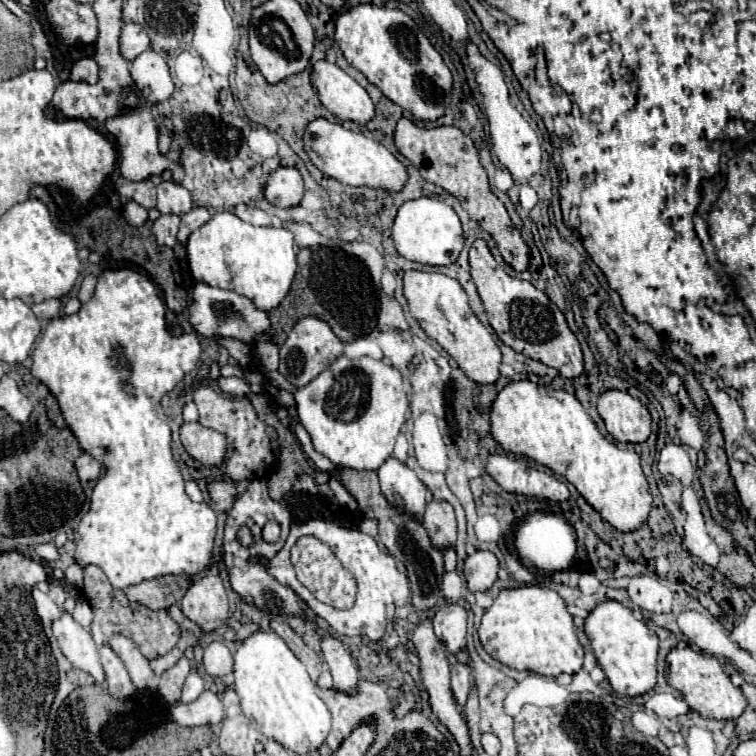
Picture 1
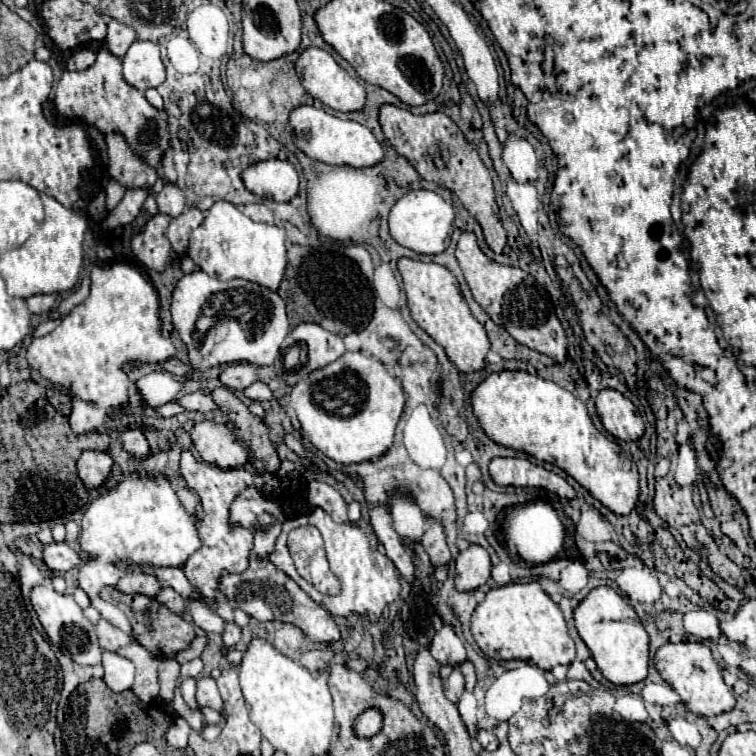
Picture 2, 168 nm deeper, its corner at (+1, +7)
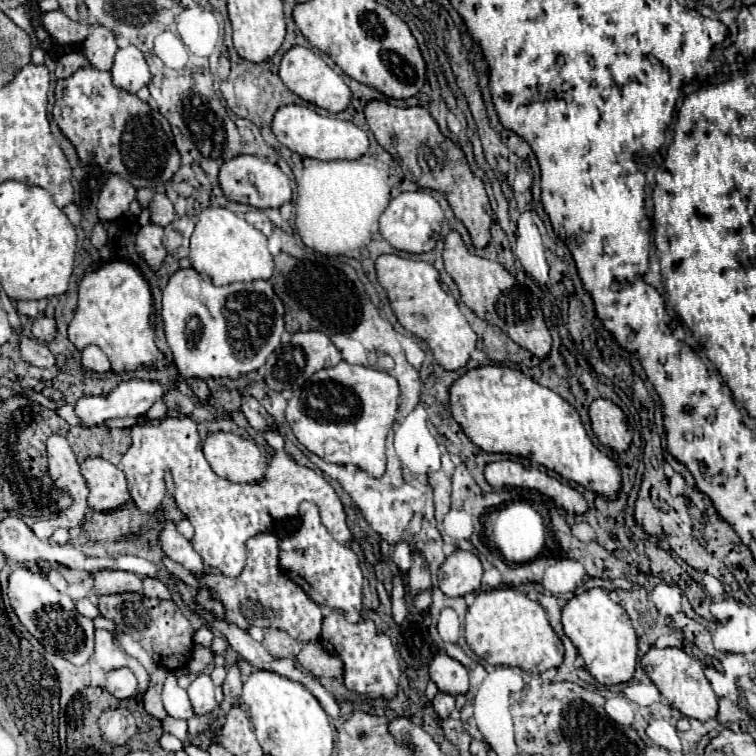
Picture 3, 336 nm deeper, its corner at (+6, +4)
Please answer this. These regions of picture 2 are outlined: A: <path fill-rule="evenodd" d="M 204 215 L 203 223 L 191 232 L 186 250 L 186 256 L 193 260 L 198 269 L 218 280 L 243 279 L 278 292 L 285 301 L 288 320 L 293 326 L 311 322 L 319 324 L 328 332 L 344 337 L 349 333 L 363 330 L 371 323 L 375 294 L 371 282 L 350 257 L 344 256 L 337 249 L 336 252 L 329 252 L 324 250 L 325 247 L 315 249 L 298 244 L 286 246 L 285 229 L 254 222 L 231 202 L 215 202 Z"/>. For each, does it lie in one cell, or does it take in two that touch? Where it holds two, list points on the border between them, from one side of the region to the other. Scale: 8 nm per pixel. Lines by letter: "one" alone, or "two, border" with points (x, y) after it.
A: two, border (287, 246), (285, 248), (287, 251), (286, 265), (276, 291)

